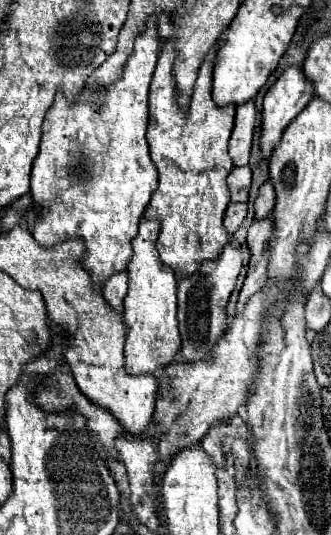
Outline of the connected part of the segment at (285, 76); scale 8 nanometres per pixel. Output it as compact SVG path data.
M292 65L276 79L276 83L264 95L262 109L262 153L270 157L272 149L278 145L286 125L310 103L314 97L312 81L304 75L302 67Z

